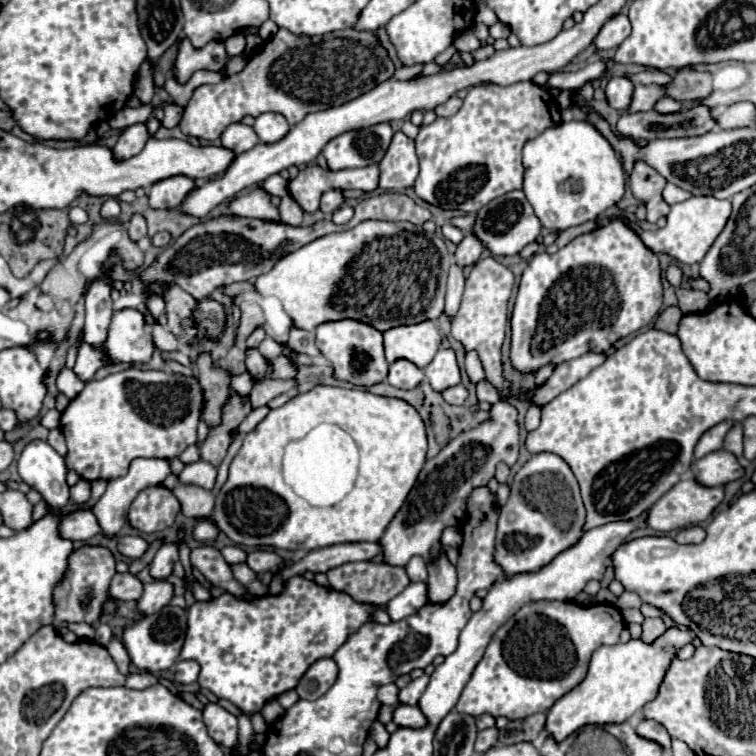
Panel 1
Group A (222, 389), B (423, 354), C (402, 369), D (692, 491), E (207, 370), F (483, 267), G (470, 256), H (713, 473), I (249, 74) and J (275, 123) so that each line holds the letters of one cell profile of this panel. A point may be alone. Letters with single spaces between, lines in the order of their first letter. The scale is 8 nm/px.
A E
B
C
D
F
G
H
I
J

